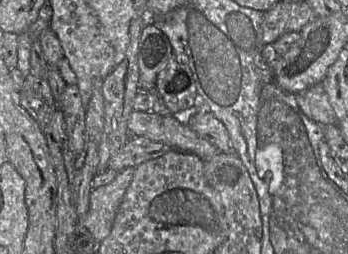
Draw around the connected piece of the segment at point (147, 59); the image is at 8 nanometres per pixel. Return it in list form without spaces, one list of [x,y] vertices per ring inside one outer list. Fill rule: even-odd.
[[[148,23],[141,34],[138,49],[139,89],[155,91],[158,73],[173,55],[172,45],[154,23]]]

